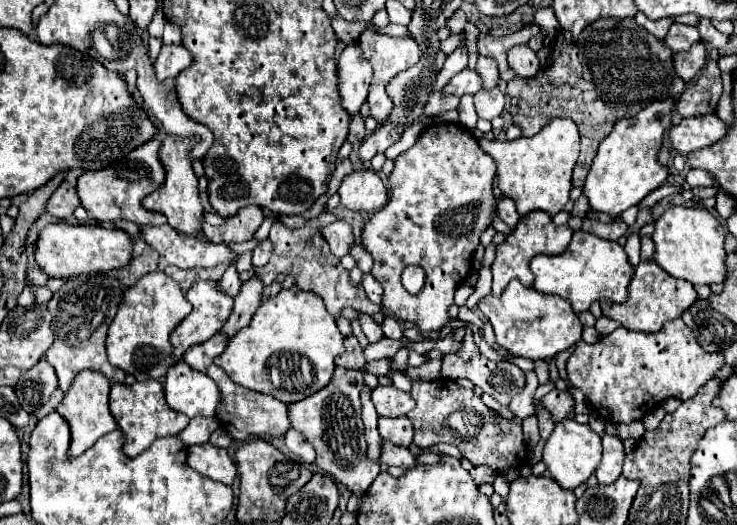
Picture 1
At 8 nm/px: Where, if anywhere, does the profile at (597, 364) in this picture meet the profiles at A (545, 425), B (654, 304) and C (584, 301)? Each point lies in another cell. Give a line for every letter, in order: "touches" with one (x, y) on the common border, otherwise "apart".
A: apart
B: touches (649, 332)
C: apart

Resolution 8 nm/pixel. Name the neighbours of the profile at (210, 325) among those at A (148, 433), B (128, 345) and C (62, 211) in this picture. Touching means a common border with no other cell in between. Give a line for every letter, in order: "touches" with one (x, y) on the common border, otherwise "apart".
A: apart
B: touches (177, 324)
C: apart

